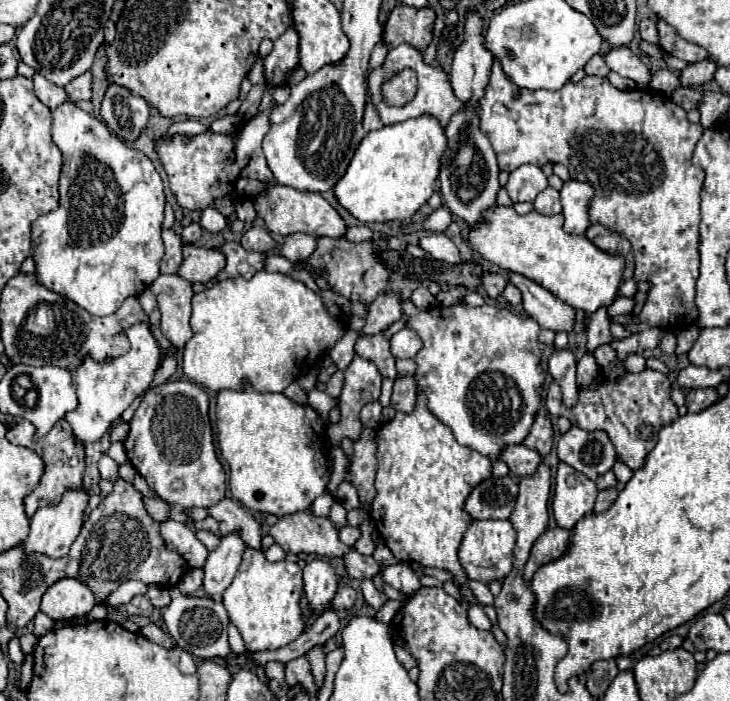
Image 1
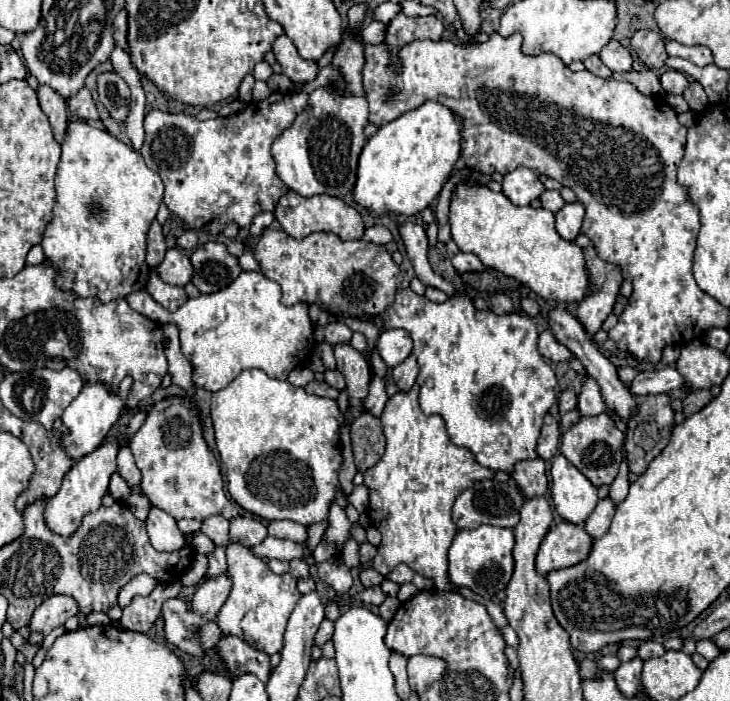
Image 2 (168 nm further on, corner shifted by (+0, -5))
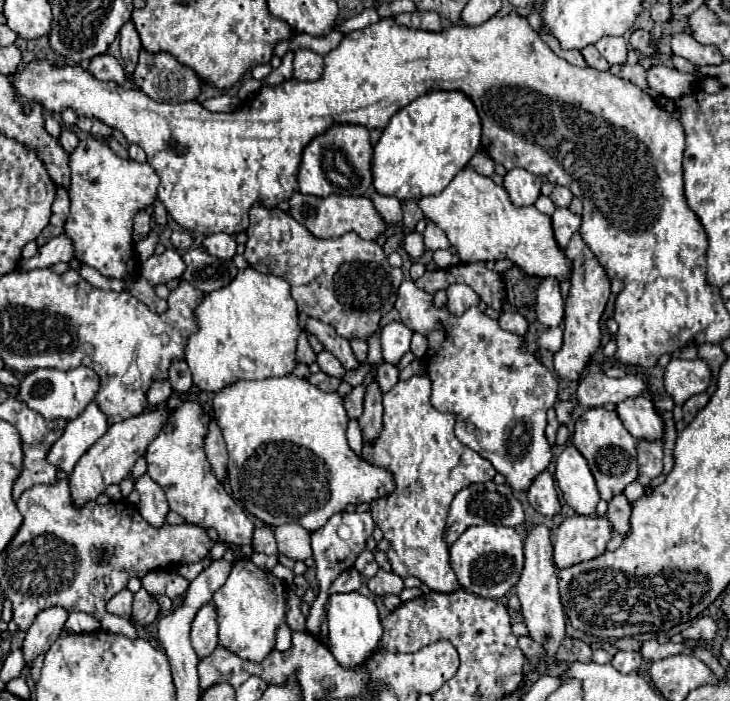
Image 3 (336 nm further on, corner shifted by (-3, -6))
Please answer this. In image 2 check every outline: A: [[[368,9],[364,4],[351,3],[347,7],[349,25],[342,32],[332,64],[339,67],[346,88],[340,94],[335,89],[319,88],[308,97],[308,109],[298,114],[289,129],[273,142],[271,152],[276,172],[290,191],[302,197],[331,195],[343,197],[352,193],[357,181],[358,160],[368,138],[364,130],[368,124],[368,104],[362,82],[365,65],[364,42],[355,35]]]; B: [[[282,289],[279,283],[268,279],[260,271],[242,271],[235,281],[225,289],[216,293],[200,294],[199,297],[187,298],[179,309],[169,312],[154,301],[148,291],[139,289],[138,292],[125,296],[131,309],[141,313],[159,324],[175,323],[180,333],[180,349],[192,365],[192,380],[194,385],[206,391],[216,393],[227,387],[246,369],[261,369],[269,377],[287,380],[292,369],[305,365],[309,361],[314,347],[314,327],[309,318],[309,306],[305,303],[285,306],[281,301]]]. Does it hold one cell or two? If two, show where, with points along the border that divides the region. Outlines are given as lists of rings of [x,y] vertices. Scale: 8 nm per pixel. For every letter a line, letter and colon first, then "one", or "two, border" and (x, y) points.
A: one
B: one

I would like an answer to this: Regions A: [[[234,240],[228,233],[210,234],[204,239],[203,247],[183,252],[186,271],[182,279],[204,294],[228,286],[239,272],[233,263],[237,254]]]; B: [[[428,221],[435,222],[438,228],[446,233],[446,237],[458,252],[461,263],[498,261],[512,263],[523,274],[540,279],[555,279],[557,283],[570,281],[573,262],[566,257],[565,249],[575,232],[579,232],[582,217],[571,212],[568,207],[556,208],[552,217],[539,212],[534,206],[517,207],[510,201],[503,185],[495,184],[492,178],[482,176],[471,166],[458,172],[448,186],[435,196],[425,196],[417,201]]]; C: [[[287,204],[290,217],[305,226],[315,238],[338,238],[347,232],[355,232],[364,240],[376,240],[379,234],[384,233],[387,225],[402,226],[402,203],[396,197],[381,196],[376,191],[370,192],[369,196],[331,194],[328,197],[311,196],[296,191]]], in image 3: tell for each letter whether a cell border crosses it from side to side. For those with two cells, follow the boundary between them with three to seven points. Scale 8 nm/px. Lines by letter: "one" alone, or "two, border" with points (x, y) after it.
A: two, border (202, 247), (221, 259), (232, 259)
B: two, border (551, 217), (553, 236), (564, 249)
C: two, border (369, 195), (377, 213), (387, 224)

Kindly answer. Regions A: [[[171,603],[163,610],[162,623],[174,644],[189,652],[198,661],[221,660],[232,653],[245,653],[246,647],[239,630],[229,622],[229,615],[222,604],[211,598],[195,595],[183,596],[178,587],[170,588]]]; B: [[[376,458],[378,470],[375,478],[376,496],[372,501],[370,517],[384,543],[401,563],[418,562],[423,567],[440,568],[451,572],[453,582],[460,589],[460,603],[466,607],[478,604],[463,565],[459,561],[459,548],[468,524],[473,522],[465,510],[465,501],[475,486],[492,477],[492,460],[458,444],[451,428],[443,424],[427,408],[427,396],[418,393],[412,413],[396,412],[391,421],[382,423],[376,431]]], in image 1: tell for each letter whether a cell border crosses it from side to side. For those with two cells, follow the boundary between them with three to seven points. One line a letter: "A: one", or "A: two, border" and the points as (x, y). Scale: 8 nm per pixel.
A: two, border (229, 622), (227, 624), (227, 643), (232, 652)
B: one

